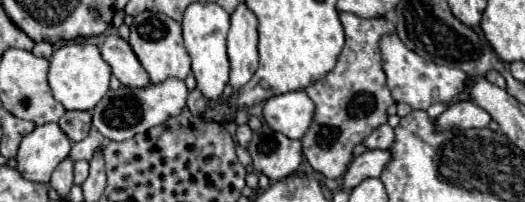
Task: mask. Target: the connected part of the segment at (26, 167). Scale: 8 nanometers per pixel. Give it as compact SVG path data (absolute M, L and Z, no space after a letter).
M58 124L36 126L18 148L18 172L32 182L49 183L54 168L70 154L72 140Z

